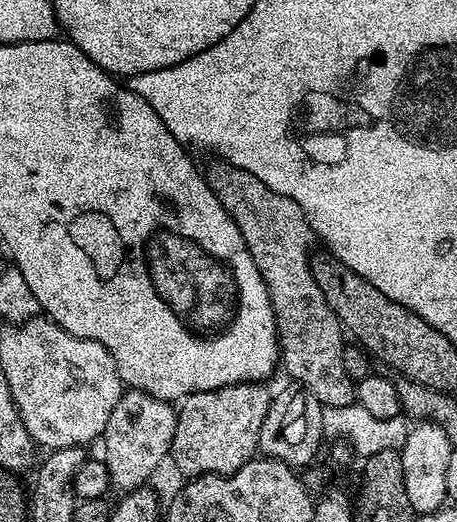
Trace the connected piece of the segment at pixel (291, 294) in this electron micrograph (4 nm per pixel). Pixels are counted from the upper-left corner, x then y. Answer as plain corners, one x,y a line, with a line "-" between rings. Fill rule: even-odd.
217,160
214,166
204,167
203,173
205,183
211,188
211,192
215,192
227,216
235,220
235,228
239,228
239,236
243,236
247,244
247,252
251,252
251,260
255,260
255,268
259,268
259,276
263,276
273,305
279,362
283,370
285,366
286,372
297,381
294,383
317,399
322,407
353,404
355,384
343,372
343,352
347,349
346,335
343,333
341,321
335,316
335,312
331,312
327,300
323,300
323,292
319,292
319,284
315,284
313,279
309,249
312,248
313,242
315,243
315,235
308,220
305,219
303,208
299,208
295,200
267,188
267,184
259,180
259,176
251,176
251,172
233,166
230,162

